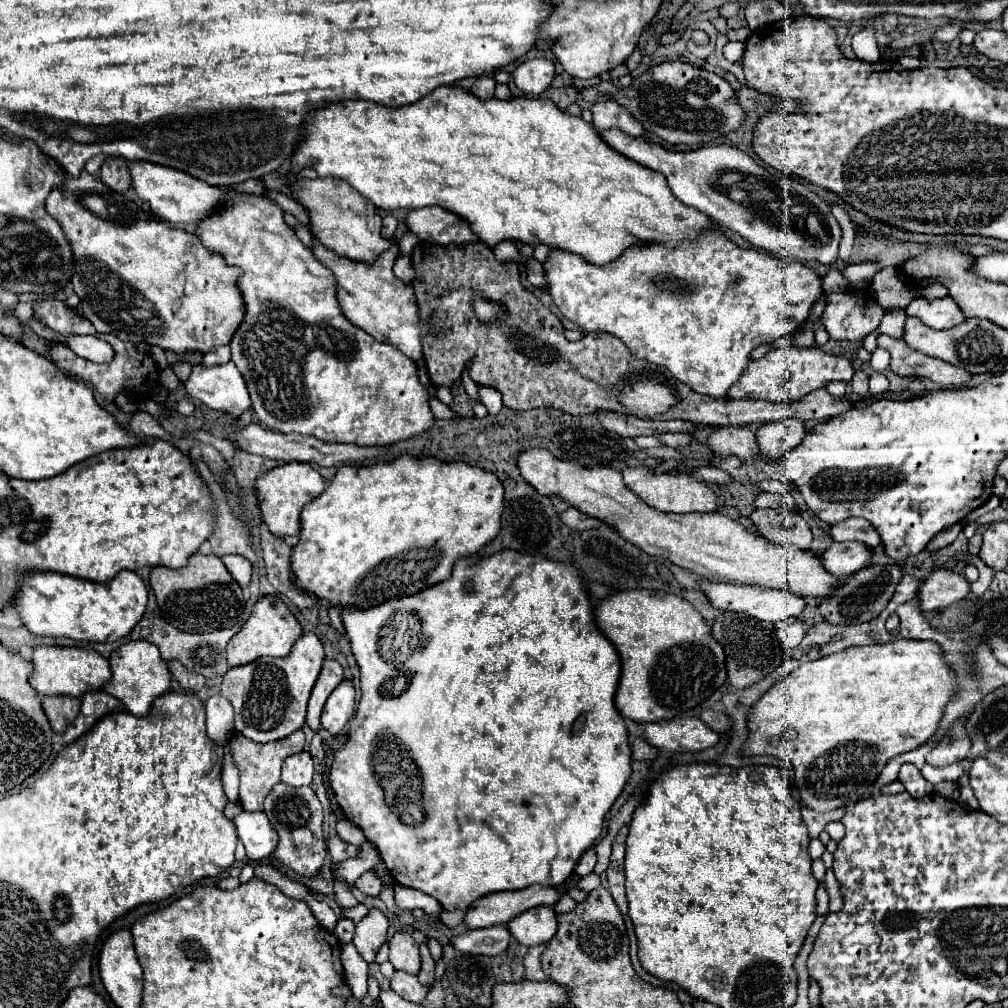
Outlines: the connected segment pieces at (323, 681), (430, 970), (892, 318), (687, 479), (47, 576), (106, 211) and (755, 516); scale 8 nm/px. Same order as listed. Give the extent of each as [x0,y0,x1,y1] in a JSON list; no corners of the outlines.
[[307,661,343,733],[417,945,435,989],[877,309,905,339],[623,467,717,513],[15,571,147,643],[47,171,245,355],[751,507,813,549]]

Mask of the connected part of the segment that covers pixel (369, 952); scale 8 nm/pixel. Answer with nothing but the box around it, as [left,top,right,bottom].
[353,909,389,963]

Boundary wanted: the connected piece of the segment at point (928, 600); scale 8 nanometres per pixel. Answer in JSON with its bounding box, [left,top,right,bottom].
[917,569,969,615]

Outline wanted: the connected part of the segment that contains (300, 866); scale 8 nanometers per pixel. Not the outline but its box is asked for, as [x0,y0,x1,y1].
[265,783,327,877]

